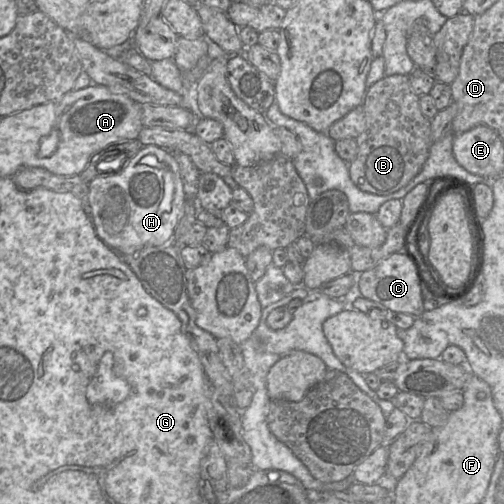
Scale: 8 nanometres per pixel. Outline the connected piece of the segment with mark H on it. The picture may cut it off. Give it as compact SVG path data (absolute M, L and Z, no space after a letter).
M145 145L132 158L125 160L117 173L96 177L88 183L86 208L96 235L119 253L171 242L185 203L176 159L160 147Z

